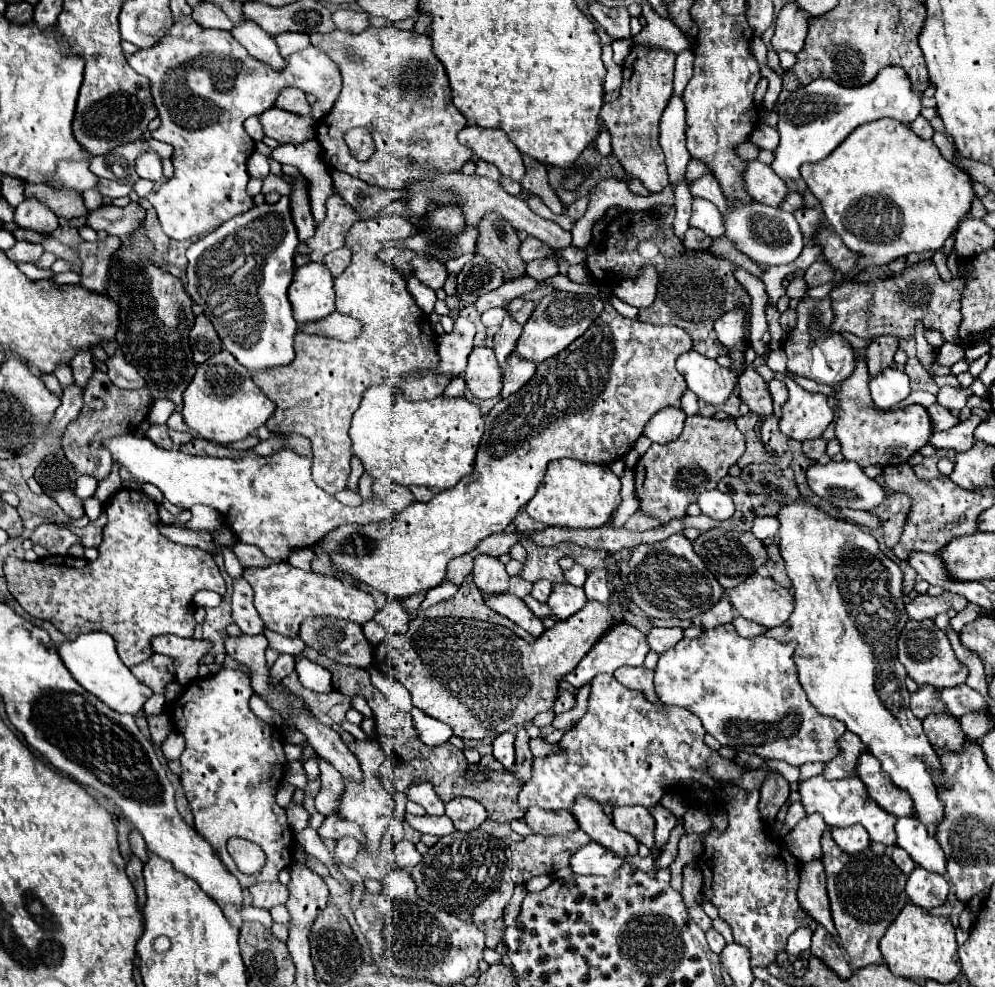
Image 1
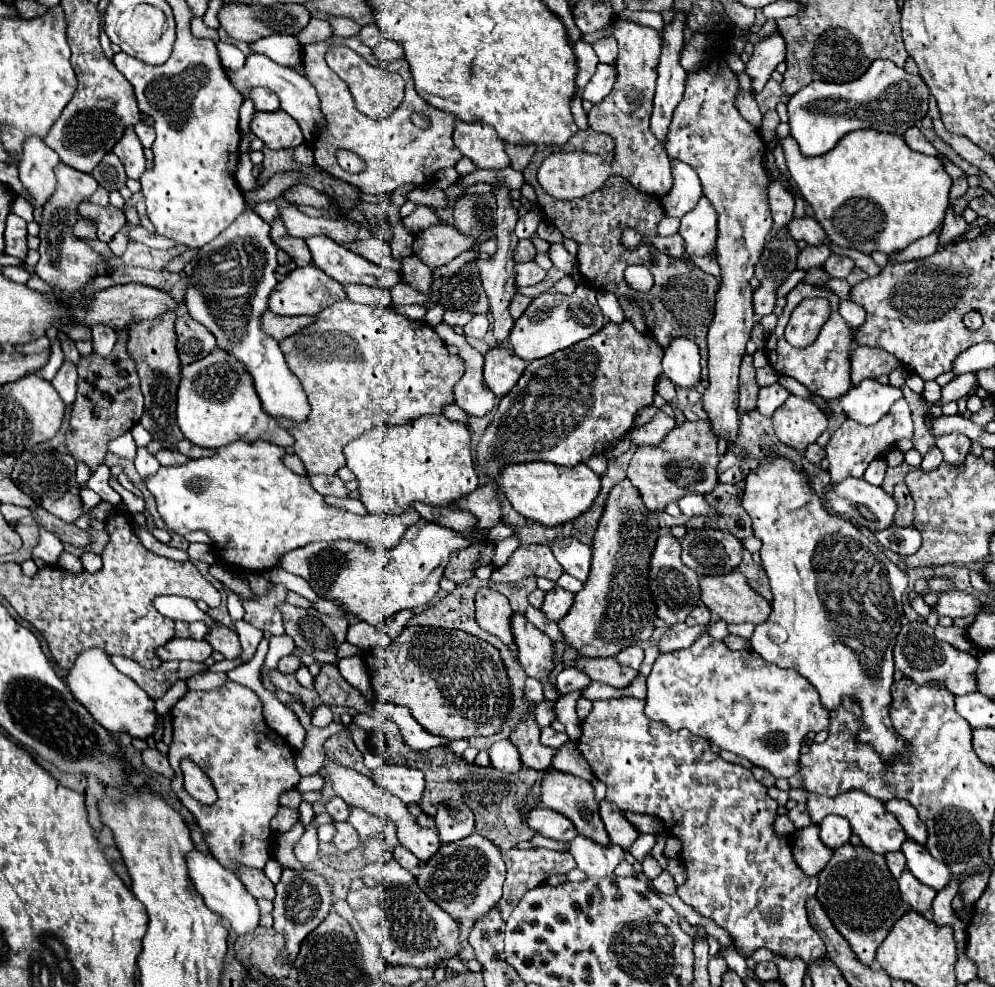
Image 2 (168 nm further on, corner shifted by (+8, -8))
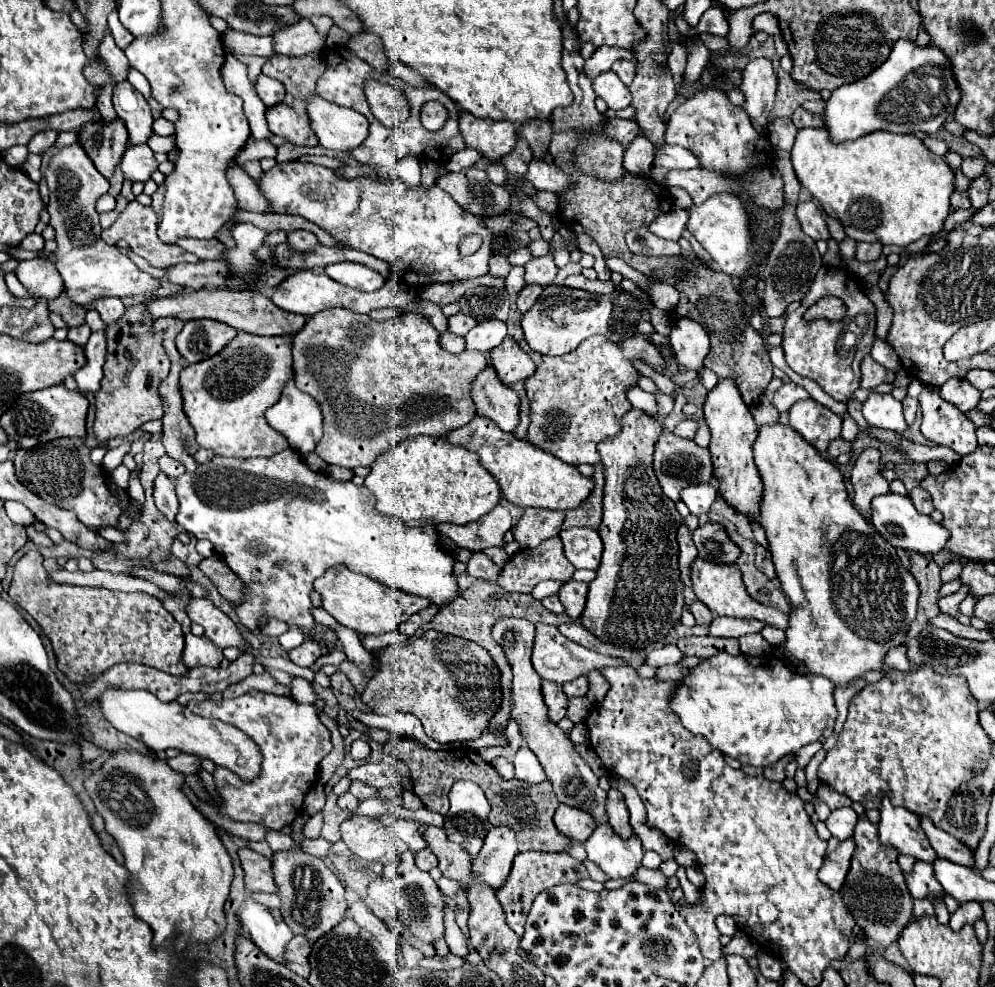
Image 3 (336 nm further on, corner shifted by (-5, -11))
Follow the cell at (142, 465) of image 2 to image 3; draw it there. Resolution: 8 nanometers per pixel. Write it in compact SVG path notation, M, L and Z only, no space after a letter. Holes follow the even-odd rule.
M158 474L156 482L154 482L154 500L156 500L156 508L170 520L176 522L176 512L178 512L178 498L174 492L174 484L168 476Z

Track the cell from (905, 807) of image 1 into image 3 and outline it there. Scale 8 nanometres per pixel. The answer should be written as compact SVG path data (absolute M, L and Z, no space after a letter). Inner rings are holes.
M922 818L922 828L932 844L932 848L938 852L940 858L950 860L954 864L966 866L966 868L974 868L974 850L970 850L966 844L962 844L960 840L956 840L954 836L950 836L948 832L936 828L930 820Z

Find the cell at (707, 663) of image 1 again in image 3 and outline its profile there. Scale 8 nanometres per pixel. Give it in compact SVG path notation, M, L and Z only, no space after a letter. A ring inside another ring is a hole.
M726 652L706 658L700 666L692 668L692 674L680 680L676 694L672 696L672 710L680 716L684 728L692 734L702 734L722 754L752 766L772 766L782 756L798 752L804 744L816 742L824 728L834 728L836 706L834 706L834 684L824 676L796 674L776 654L760 658L730 656Z

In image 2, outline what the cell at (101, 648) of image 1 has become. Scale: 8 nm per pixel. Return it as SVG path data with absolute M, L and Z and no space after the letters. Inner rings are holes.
M85 649L75 659L73 667L67 671L65 683L69 685L73 697L111 733L129 733L131 737L147 739L155 733L155 709L153 699L129 677L119 673L111 663L111 657L103 649Z

